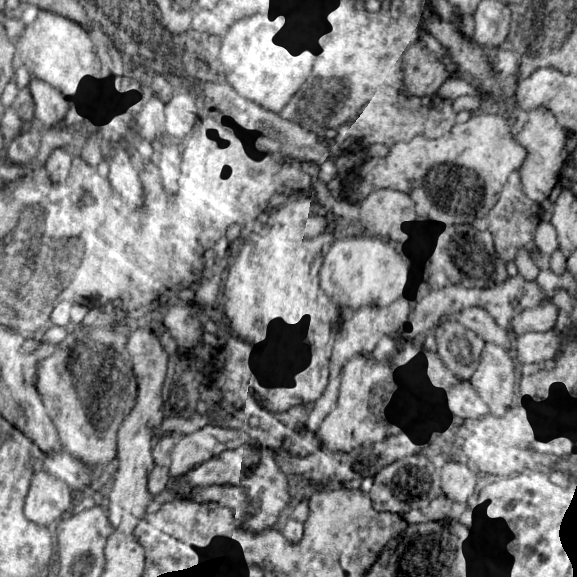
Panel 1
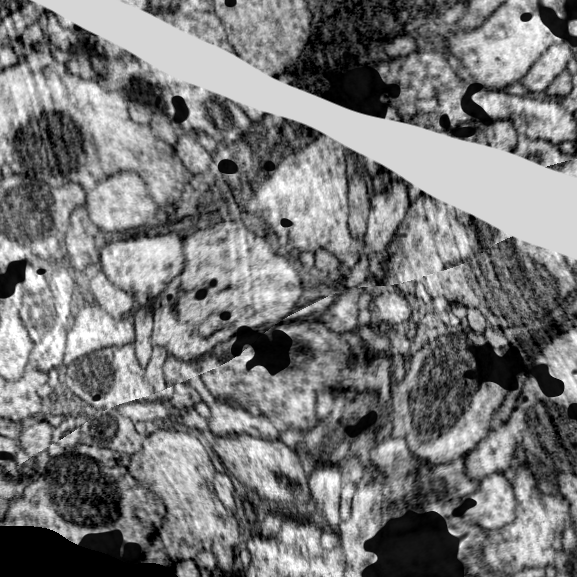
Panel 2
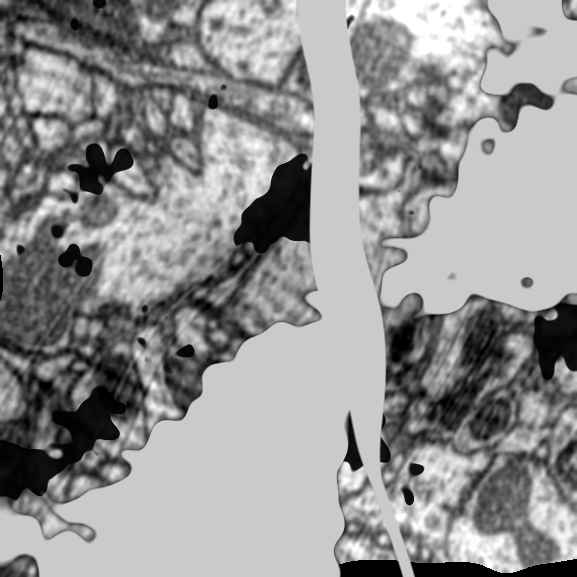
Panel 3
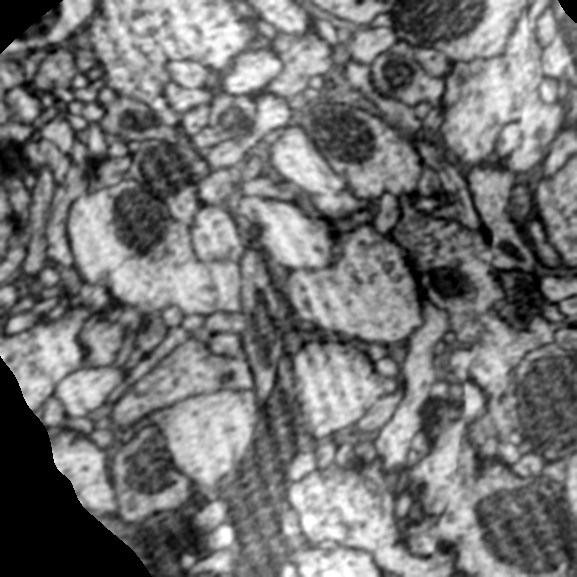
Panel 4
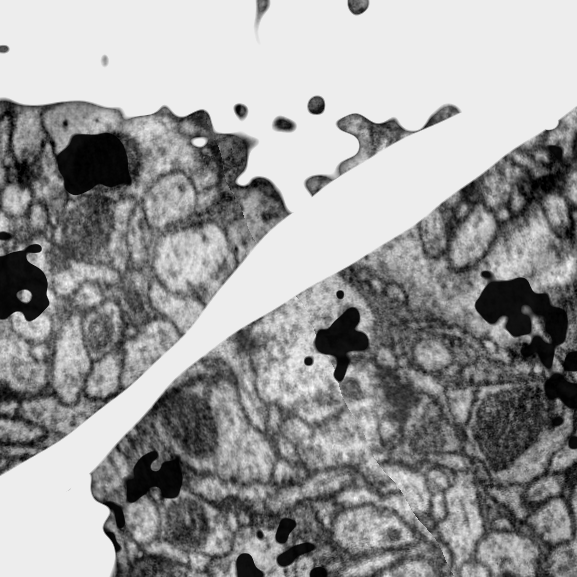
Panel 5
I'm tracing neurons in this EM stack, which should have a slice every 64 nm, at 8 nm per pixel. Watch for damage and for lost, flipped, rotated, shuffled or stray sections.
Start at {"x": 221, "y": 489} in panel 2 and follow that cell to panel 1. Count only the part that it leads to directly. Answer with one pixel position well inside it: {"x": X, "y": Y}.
{"x": 293, "y": 531}

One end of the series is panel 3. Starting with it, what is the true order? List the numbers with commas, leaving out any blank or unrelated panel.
3, 1, 5, 2, 4

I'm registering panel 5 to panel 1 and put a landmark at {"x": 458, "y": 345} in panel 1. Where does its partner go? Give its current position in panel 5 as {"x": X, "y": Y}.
{"x": 102, "y": 326}

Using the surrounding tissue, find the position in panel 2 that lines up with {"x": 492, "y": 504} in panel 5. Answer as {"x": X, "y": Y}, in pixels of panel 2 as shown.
{"x": 400, "y": 503}

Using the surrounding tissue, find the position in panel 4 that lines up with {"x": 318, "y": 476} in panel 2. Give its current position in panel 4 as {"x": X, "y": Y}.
{"x": 535, "y": 287}

